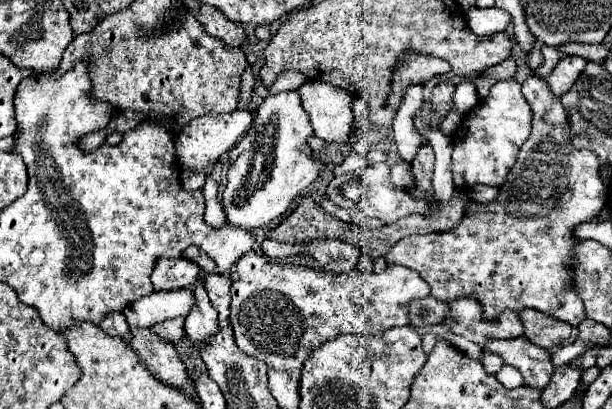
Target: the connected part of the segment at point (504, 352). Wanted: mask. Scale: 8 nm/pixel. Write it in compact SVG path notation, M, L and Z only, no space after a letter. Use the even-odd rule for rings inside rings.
M517 336L511 340L485 338L481 348L485 352L499 354L505 360L505 364L511 364L517 370L521 370L523 386L533 390L545 390L555 372L551 354L545 348L533 344L527 336Z

